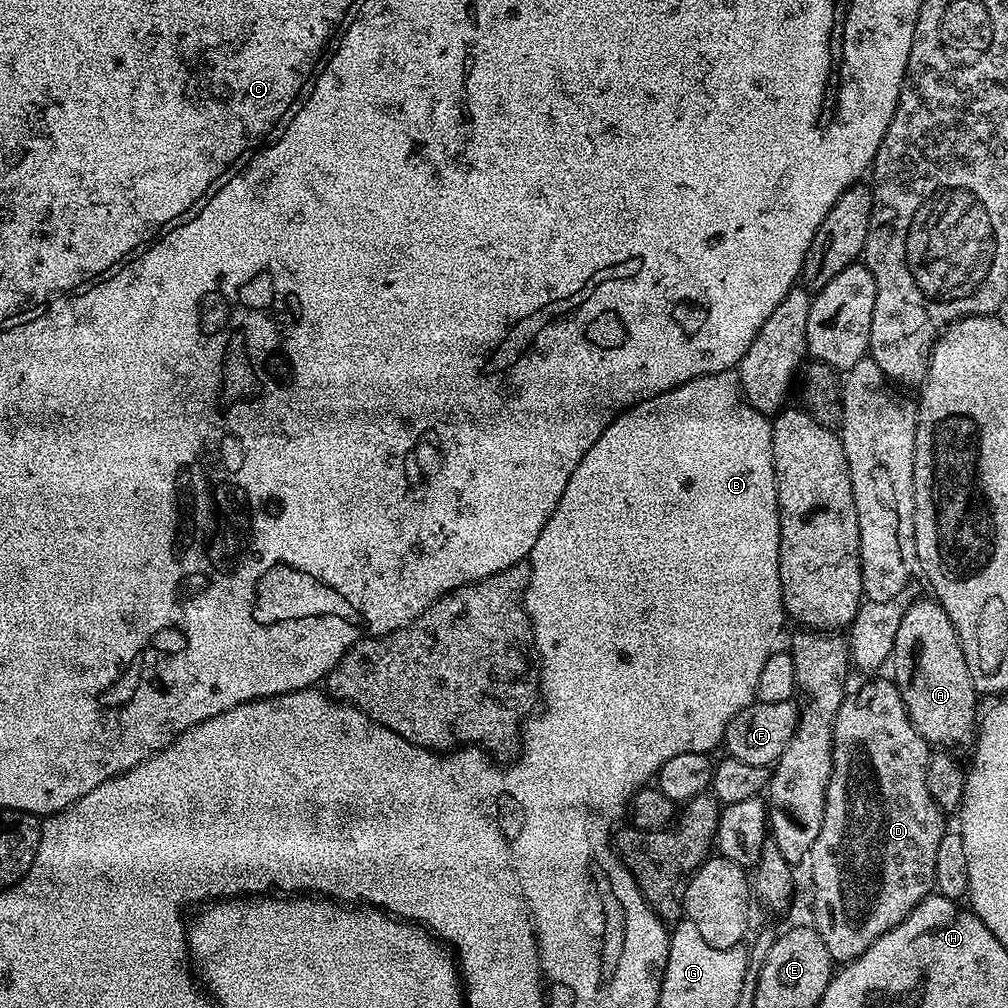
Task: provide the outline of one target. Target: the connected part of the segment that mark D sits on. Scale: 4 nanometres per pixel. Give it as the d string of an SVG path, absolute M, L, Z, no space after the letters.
M891 679L888 680L872 680L869 684L864 684L856 693L845 695L842 706L838 710L836 715L836 721L832 723L832 773L830 774L830 782L828 783L828 789L826 790L826 810L824 811L824 817L822 818L822 830L818 830L818 838L814 842L812 851L810 853L810 865L812 864L812 920L811 923L814 925L816 932L822 938L822 942L826 942L826 950L830 950L833 961L836 962L847 962L849 960L857 960L863 952L870 947L872 943L878 938L882 938L882 934L886 934L890 930L894 930L894 926L898 926L904 921L909 914L911 914L917 906L922 903L926 897L933 895L936 887L936 879L934 878L934 857L938 855L938 842L942 842L946 831L946 820L945 813L941 812L940 808L934 802L934 798L930 798L930 790L926 790L926 770L928 769L928 761L930 759L930 745L920 737L918 730L910 722L908 717L908 711L906 706L902 702L900 697L900 691L896 689L895 683Z

